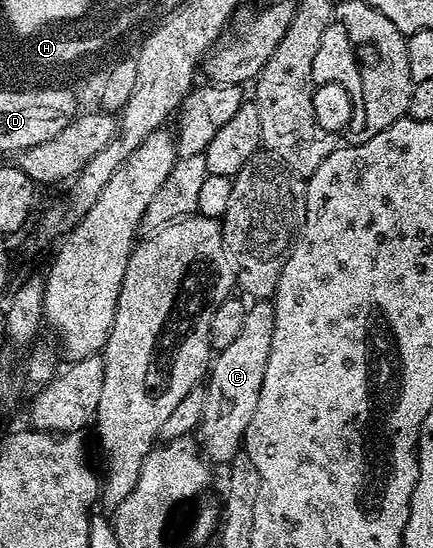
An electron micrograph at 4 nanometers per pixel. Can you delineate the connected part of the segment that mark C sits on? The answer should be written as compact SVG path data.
M256 301L251 304L246 313L246 318L242 320L242 329L238 333L238 337L230 345L226 345L226 349L222 349L213 358L210 364L210 370L206 376L206 386L204 392L206 393L206 409L202 409L202 417L200 418L200 425L198 428L198 442L206 452L207 458L213 464L227 465L235 455L241 454L242 444L244 442L244 434L250 425L250 417L254 417L254 409L258 409L258 393L262 393L262 377L266 377L266 361L270 361L270 341L274 341L274 317L276 316L275 306L268 301Z

